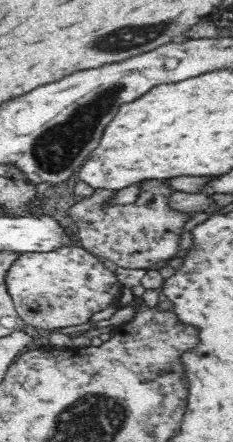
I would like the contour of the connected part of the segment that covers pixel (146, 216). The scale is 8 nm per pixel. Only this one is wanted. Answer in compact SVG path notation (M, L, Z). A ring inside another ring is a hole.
M144 180L142 188L138 188L138 196L130 204L115 204L111 200L117 193L116 190L108 188L96 188L94 194L74 203L68 209L70 218L74 223L74 236L80 239L81 248L90 252L101 260L115 262L123 269L148 270L157 265L158 262L172 263L176 261L176 254L180 251L181 234L187 220L188 213L180 212L169 205L170 195L174 192L170 186L166 186L160 180Z

